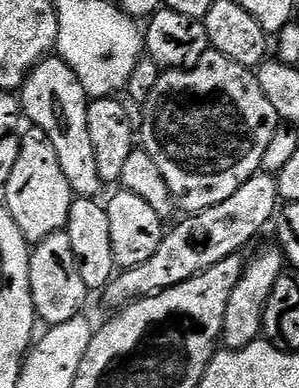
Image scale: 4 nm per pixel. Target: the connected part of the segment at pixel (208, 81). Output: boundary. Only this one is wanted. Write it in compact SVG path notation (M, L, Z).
M208 53L197 66L188 67L185 71L164 70L142 110L144 115L144 125L141 128L142 150L147 151L149 157L153 157L153 165L157 165L157 169L161 169L161 177L165 177L165 185L169 185L169 193L175 198L178 210L183 213L198 213L213 205L221 205L221 201L229 201L229 197L233 197L233 193L237 193L237 189L241 189L245 185L245 181L260 174L265 149L269 149L269 141L273 141L273 133L281 125L277 109L273 109L273 105L269 105L269 97L265 97L265 93L261 93L258 74L250 67L242 67L229 61L224 55L214 53Z

